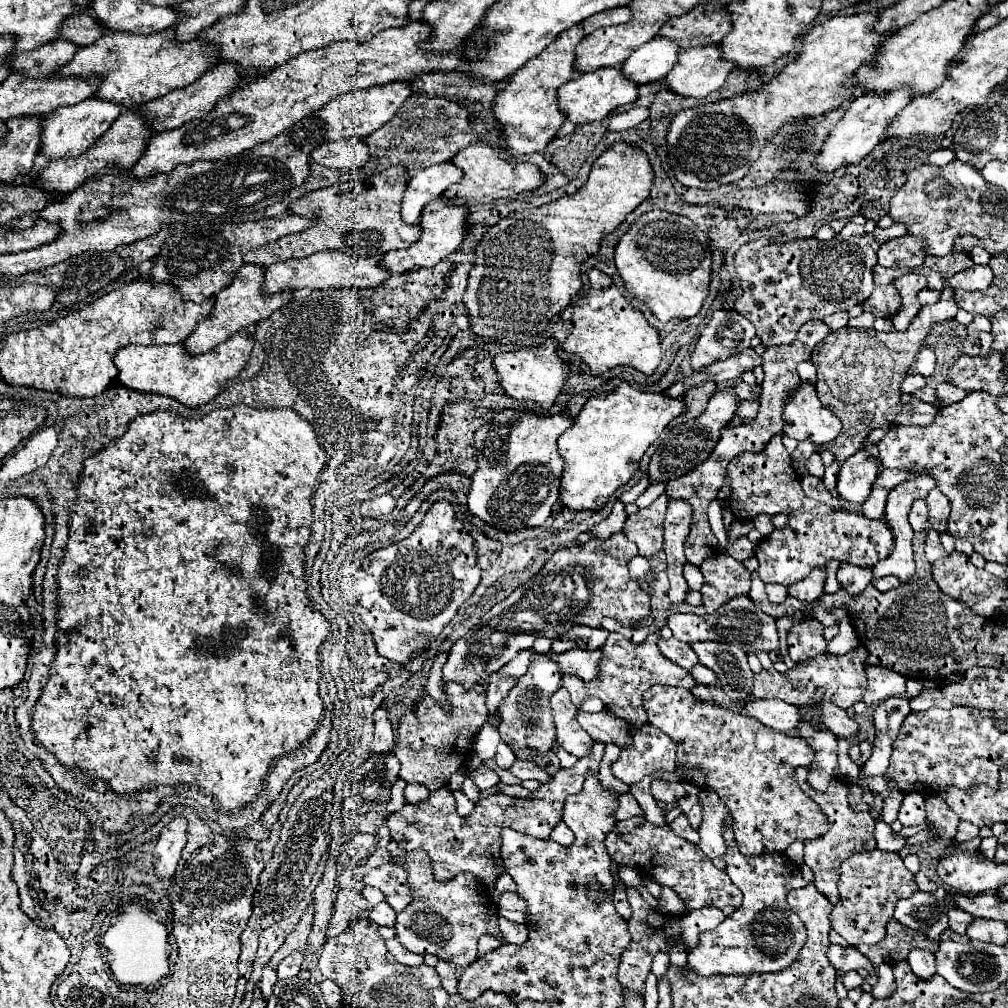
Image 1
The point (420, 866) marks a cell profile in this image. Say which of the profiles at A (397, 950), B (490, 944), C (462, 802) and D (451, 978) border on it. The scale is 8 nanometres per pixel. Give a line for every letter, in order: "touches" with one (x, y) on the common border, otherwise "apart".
A: touches (407, 948)
B: touches (481, 936)
C: apart
D: touches (450, 963)

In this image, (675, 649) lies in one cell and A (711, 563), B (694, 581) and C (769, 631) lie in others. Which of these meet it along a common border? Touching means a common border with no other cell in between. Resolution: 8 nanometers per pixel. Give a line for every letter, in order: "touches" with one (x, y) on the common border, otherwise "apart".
A: apart
B: apart
C: touches (681, 640)

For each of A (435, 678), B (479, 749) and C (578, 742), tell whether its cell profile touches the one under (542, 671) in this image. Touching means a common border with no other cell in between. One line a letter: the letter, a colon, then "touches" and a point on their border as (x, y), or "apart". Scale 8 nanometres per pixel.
A: apart
B: touches (499, 734)
C: touches (552, 714)

